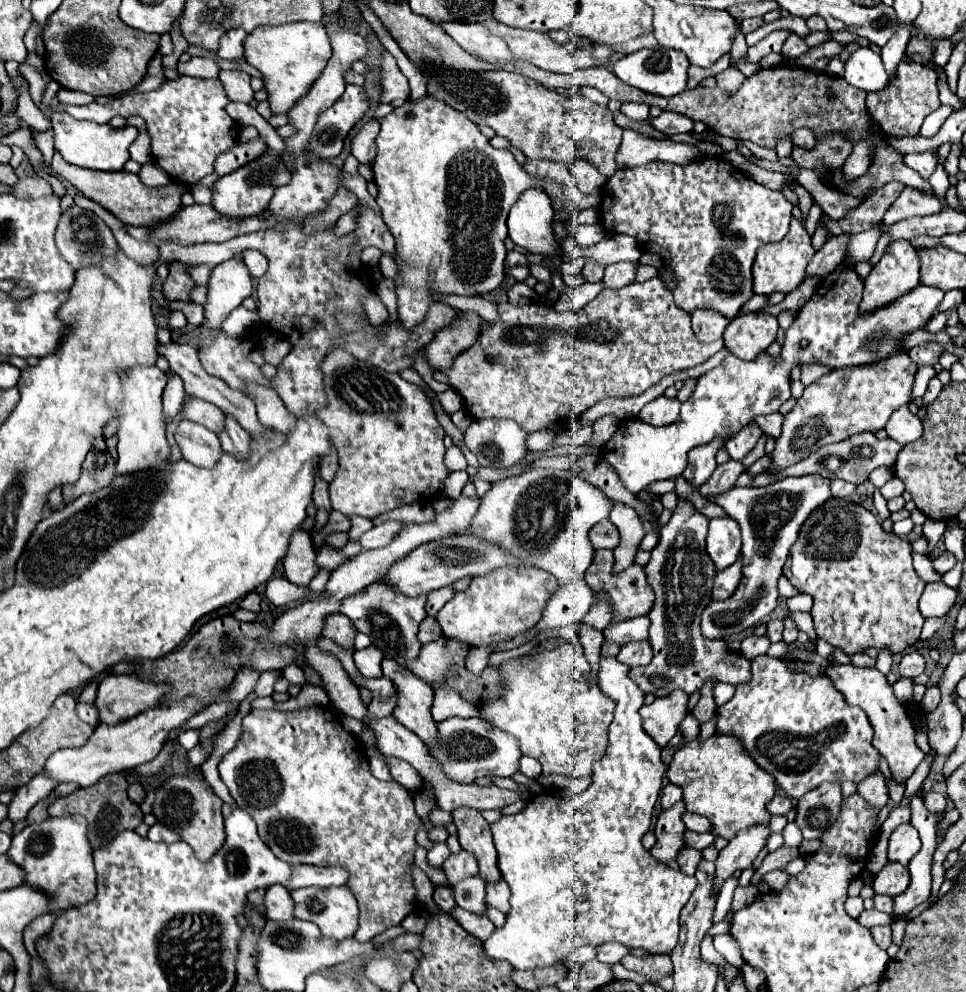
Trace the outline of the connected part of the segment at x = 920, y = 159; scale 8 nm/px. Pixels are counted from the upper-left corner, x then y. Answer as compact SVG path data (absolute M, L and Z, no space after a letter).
M916 152L916 154L906 154L904 156L904 162L910 166L910 168L914 168L922 178L930 178L932 176L932 172L934 172L934 168L936 168L936 158L934 158L934 154L930 154L930 152Z

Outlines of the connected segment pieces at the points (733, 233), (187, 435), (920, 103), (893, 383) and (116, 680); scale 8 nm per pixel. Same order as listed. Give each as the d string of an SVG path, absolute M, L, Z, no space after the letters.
M701 157L685 166L654 160L654 164L620 168L608 178L606 190L608 194L604 194L604 188L600 194L602 228L606 232L634 236L642 248L664 260L666 270L672 272L676 282L672 296L678 308L690 314L708 308L720 312L728 320L734 320L744 302L754 296L752 264L756 250L766 242L782 240L792 218L792 204L782 192L754 182L744 172L726 164L722 157Z
M182 420L178 424L174 438L184 460L188 460L194 466L212 468L222 454L218 436L206 426L194 424L190 420Z
M915 62L898 64L898 72L894 80L886 84L882 92L868 92L866 96L868 112L872 114L874 122L888 134L888 136L916 136L924 118L940 106L938 100L938 76L930 68Z
M900 352L878 364L866 364L856 368L836 368L826 376L806 386L804 394L798 398L792 412L786 414L782 424L782 434L770 454L770 466L764 474L778 474L782 468L804 460L824 444L844 440L858 432L878 432L884 428L892 412L908 404L910 388L914 382L916 364L910 360L908 352Z
M133 674L106 676L98 685L96 697L99 723L116 724L142 710L154 708L168 692L170 692L168 684L142 682Z

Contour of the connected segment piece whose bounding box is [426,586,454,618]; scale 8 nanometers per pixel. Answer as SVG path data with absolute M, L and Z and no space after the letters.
M450 586L430 592L430 596L428 596L428 604L426 604L428 614L436 618L436 616L438 616L438 612L440 612L440 608L442 608L442 606L452 598L452 596L454 596L454 590L452 590Z

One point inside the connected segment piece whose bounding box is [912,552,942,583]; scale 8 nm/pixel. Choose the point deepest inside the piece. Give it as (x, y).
(922, 564)

